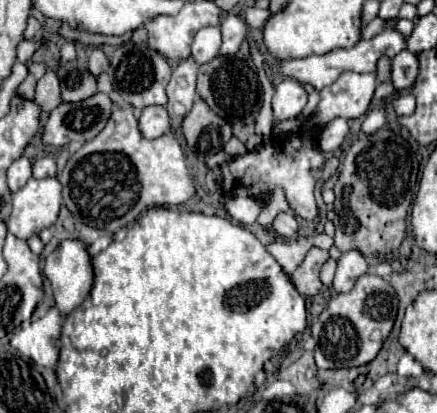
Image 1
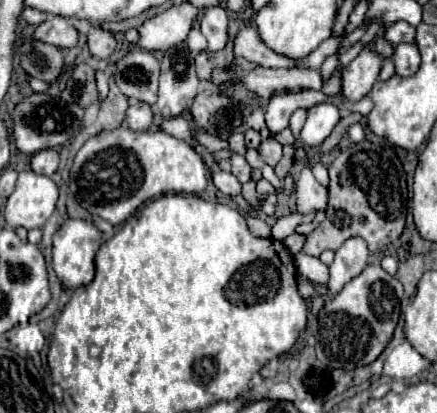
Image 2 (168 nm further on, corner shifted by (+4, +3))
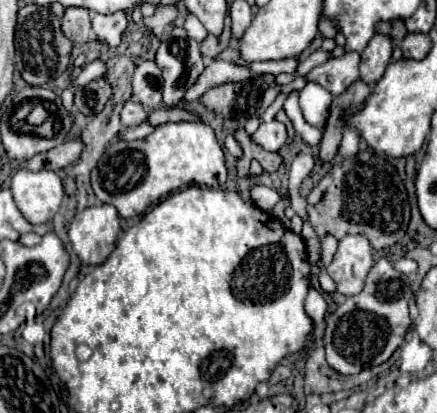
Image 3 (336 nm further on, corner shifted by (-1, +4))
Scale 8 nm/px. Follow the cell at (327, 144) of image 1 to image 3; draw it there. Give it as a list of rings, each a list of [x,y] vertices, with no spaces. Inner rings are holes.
[[[306,83],[306,87],[300,91],[300,109],[306,121],[318,129],[324,129],[330,115],[332,99],[334,97],[324,87],[316,83]]]

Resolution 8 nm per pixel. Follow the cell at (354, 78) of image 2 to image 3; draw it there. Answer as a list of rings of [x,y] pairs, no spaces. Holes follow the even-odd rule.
[[[374,35],[368,47],[362,51],[360,61],[360,79],[368,85],[374,85],[382,79],[392,57],[392,39],[386,35]]]

